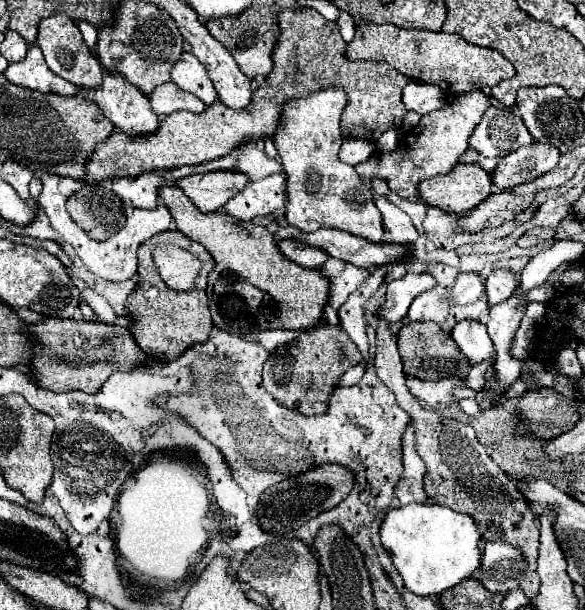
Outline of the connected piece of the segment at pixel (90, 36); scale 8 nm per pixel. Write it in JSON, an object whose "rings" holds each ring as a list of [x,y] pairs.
{"rings":[[[78,22],[78,28],[80,28],[80,32],[82,32],[82,38],[84,38],[84,42],[88,44],[88,48],[94,48],[96,46],[96,34],[98,34],[98,30],[92,26],[92,24],[88,24],[88,22]]]}

